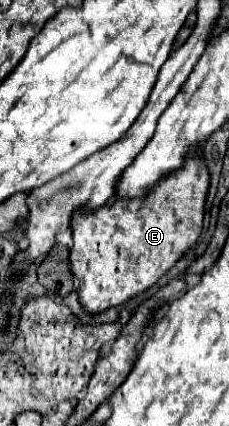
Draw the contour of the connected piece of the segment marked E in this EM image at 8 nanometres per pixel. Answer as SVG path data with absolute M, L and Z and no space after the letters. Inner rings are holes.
M193 150L185 164L171 172L167 178L163 178L147 196L147 200L109 200L105 206L85 212L79 210L75 212L71 220L71 230L73 230L73 248L69 256L71 264L71 274L77 280L79 288L79 304L85 312L91 316L97 316L109 308L117 308L137 294L143 294L149 290L161 276L169 272L171 266L175 266L181 256L197 242L201 228L203 228L203 210L205 210L205 196L209 188L209 172L207 166L201 160L195 160Z

